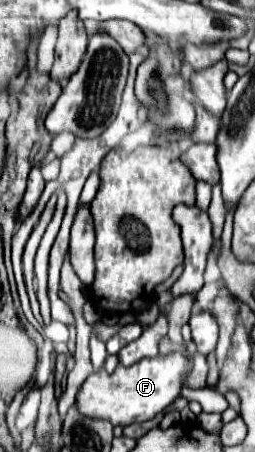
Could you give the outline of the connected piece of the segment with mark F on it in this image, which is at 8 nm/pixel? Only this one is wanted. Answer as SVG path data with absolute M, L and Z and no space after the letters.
M171 352L167 356L143 358L141 362L125 368L117 366L113 374L105 370L91 374L79 394L77 394L77 408L81 414L91 418L105 418L113 426L129 426L133 422L145 422L155 418L165 406L181 396L181 388L187 384L187 376L191 372L191 362L181 352Z

